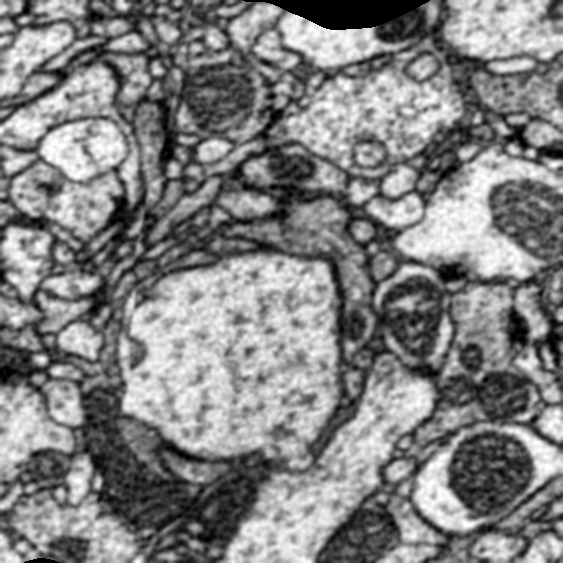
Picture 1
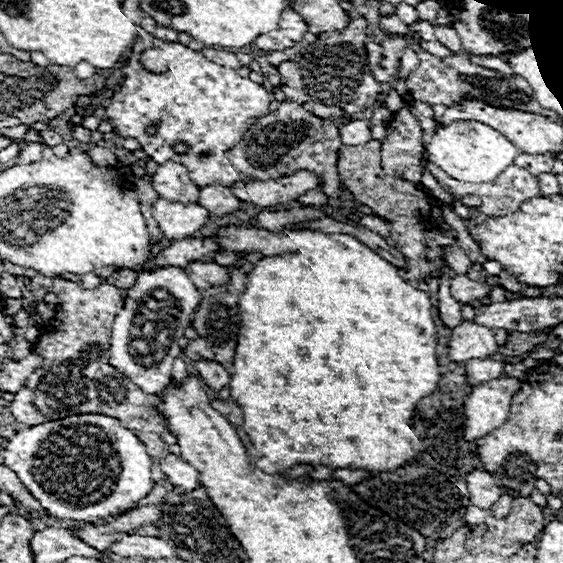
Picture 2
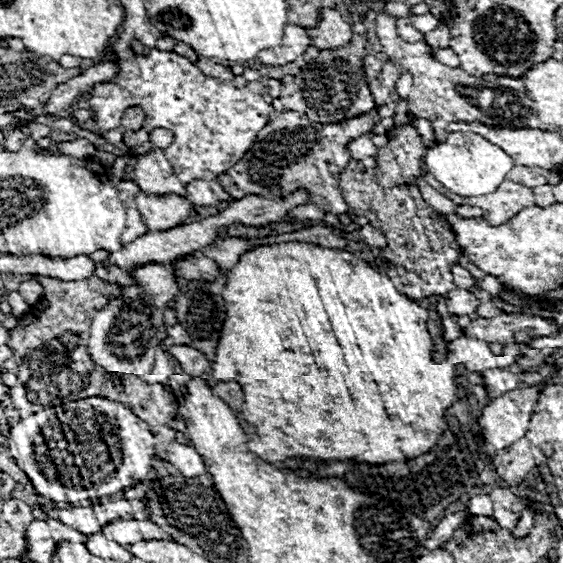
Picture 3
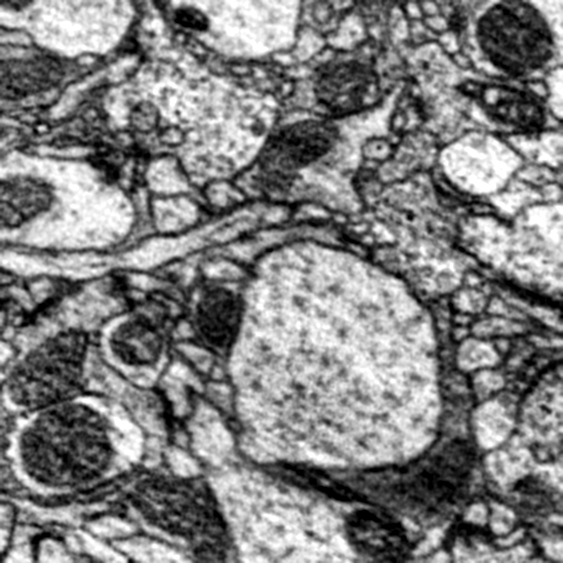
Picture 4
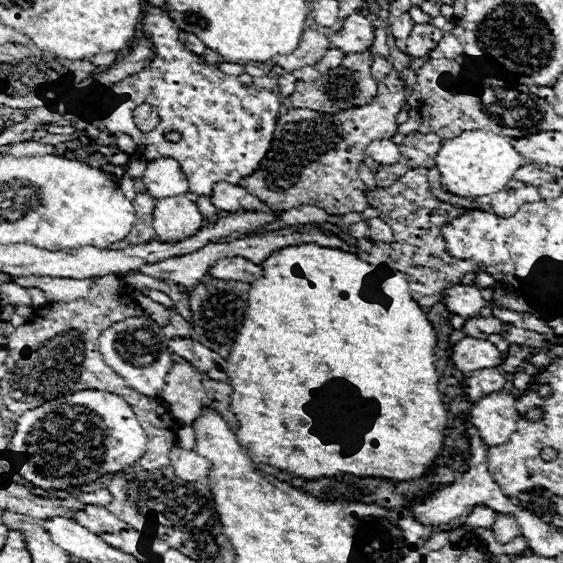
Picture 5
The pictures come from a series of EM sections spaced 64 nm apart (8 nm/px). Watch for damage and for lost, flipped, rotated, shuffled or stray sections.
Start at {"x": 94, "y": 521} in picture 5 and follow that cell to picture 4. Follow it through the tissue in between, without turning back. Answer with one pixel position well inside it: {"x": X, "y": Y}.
{"x": 107, "y": 528}

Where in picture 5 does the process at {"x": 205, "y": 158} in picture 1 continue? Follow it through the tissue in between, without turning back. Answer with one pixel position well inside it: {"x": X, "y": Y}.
{"x": 383, "y": 152}

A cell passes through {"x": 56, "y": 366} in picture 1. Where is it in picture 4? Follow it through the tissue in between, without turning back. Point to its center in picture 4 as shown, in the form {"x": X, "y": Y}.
{"x": 483, "y": 383}

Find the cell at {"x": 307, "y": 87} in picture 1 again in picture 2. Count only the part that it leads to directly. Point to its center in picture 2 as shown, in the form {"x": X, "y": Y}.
{"x": 226, "y": 59}

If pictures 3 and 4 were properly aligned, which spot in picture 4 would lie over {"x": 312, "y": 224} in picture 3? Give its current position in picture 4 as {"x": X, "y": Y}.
{"x": 322, "y": 223}

